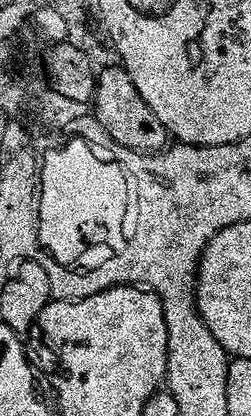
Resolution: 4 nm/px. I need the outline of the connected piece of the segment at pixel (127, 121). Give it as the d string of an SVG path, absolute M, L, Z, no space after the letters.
M122 65L104 68L99 72L96 82L96 93L92 102L94 118L106 129L106 133L124 148L131 151L142 151L146 155L159 155L168 150L170 136L166 125L146 105L142 93L138 93L133 79Z

